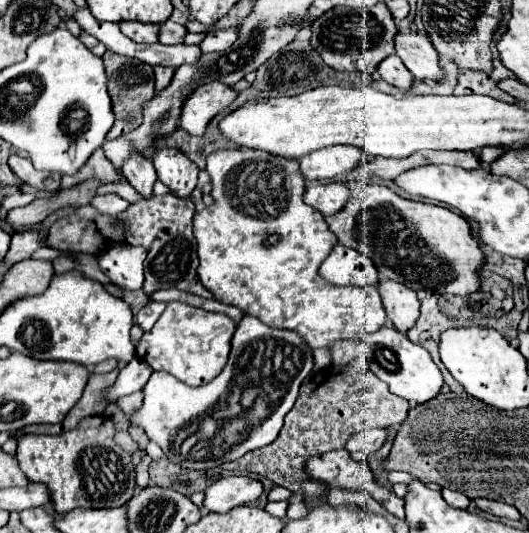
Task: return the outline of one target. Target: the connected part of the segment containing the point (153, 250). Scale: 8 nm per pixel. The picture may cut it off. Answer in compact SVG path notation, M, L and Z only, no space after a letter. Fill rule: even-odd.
M153 195L151 199L143 199L129 205L129 209L123 215L125 219L129 219L129 229L125 233L127 243L141 245L147 249L145 283L143 283L143 291L147 295L159 289L177 287L177 289L201 295L205 299L213 297L213 293L201 285L195 271L199 265L197 243L193 237L195 205L189 199L181 199L175 195L163 195L163 197Z

